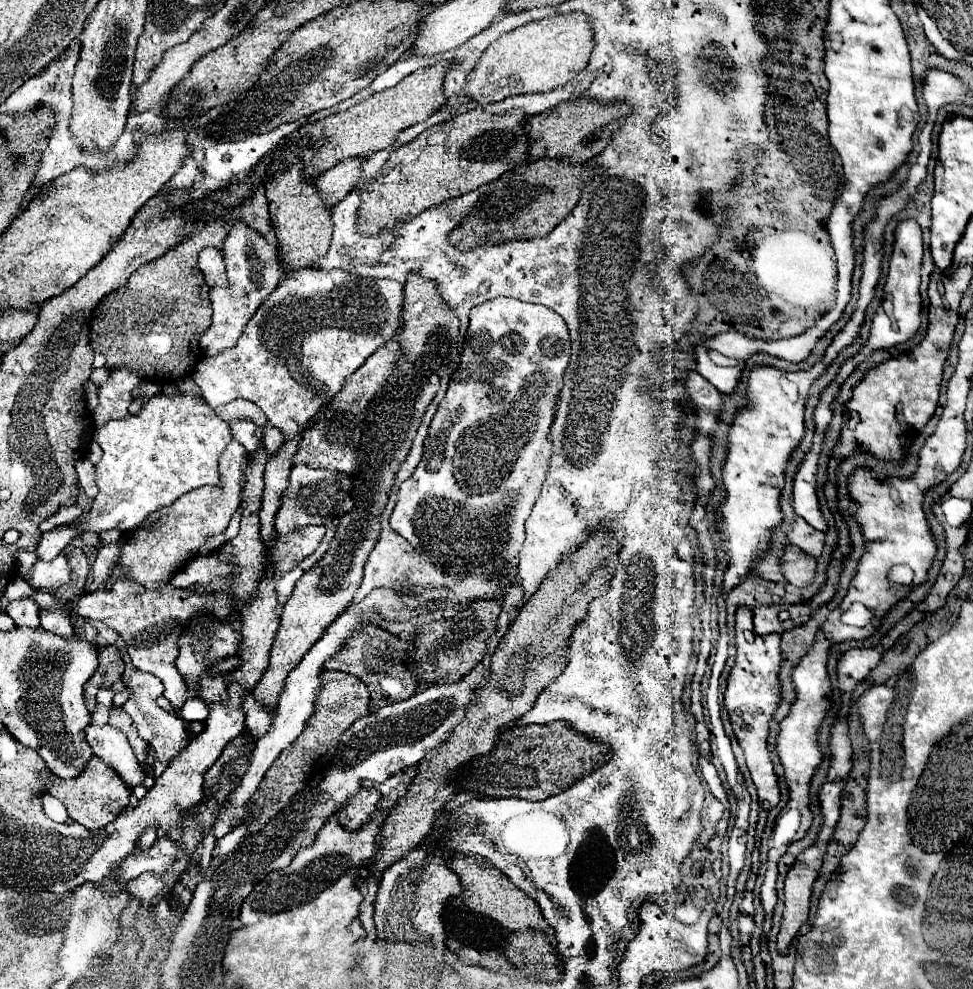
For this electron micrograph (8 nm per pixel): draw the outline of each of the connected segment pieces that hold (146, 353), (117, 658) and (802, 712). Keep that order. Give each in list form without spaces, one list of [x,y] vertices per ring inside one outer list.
[[[220,219],[208,223],[194,237],[174,247],[174,251],[162,255],[162,259],[134,271],[128,287],[110,293],[98,303],[90,323],[90,339],[94,353],[106,355],[108,369],[128,363],[146,381],[158,385],[176,383],[192,375],[198,355],[202,359],[198,339],[210,327],[208,285],[198,269],[196,257],[202,247],[218,247],[222,235],[226,235],[226,227],[222,227]]]
[[[114,645],[98,647],[98,661],[100,661],[98,669],[84,685],[86,697],[94,697],[100,687],[110,687],[110,683],[114,683],[114,679],[122,677],[124,661],[122,661],[120,651]]]
[[[836,609],[830,613],[828,621],[824,623],[824,627],[818,631],[814,645],[808,649],[806,657],[800,659],[800,663],[794,667],[794,683],[796,683],[796,701],[792,705],[790,715],[780,723],[780,735],[778,735],[778,755],[780,761],[784,765],[784,773],[786,773],[786,781],[790,785],[790,801],[786,805],[786,809],[798,809],[802,813],[802,825],[796,833],[796,837],[804,839],[810,825],[812,825],[812,811],[810,811],[810,783],[824,759],[820,743],[818,743],[818,729],[830,709],[830,705],[824,701],[824,693],[826,689],[830,689],[830,681],[828,681],[828,651],[830,645],[842,643],[842,641],[862,641],[862,631],[852,631],[852,627],[840,623],[844,609]]]

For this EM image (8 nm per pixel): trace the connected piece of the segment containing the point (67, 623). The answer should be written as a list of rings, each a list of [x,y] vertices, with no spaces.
[[[40,611],[40,627],[50,633],[62,635],[64,639],[74,637],[72,621],[70,615],[66,615],[66,611]]]

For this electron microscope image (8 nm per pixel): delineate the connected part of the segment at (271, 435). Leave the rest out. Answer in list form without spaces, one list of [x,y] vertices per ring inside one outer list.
[[[266,425],[266,439],[264,439],[264,449],[268,453],[268,457],[272,457],[280,447],[282,447],[284,439],[282,435],[278,435],[278,431],[274,431],[274,427]]]

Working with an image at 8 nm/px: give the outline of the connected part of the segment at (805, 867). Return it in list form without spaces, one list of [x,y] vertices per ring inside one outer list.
[[[806,849],[798,855],[796,865],[786,875],[786,907],[778,933],[778,951],[782,955],[788,953],[792,939],[796,937],[802,923],[808,919],[814,879],[814,849]]]

